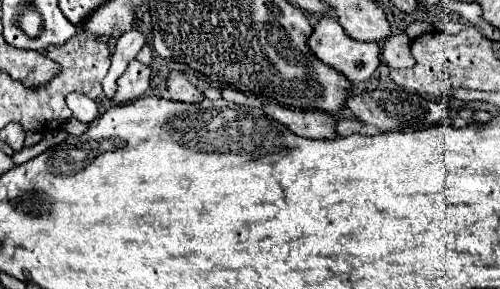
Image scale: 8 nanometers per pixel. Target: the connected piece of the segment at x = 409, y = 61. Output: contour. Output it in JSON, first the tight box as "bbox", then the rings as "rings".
{"bbox":[382,34,414,70],"rings":[[[406,34],[386,38],[382,46],[382,58],[386,60],[388,68],[398,68],[398,70],[412,68],[414,58],[410,54],[410,38]]]}

